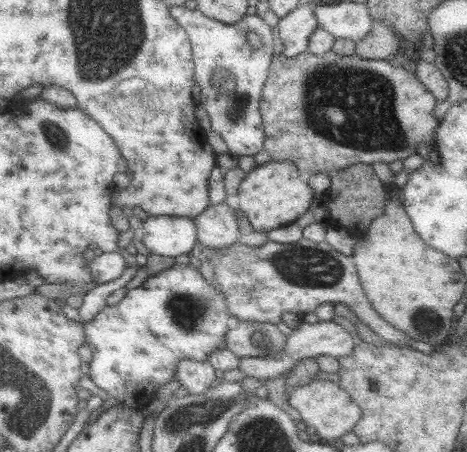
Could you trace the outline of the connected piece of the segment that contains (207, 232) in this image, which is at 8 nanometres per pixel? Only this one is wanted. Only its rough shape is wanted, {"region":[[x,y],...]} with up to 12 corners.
{"region":[[224,203],[196,219],[199,242],[230,248],[241,240],[240,212]]}

